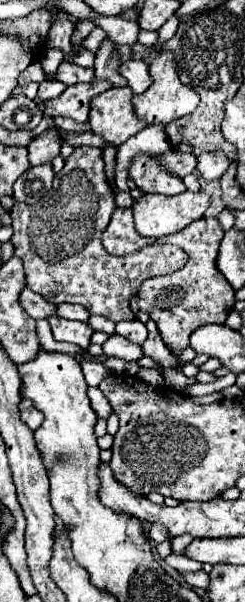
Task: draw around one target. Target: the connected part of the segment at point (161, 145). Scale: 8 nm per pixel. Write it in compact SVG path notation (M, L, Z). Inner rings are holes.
M155 125L155 127L145 127L143 131L139 131L137 135L133 135L131 139L127 139L119 149L117 149L117 167L115 167L115 175L117 175L117 189L119 191L129 191L127 187L127 169L131 165L133 155L141 153L141 151L155 151L155 153L165 153L167 149L171 149L167 135L165 135L165 125Z

